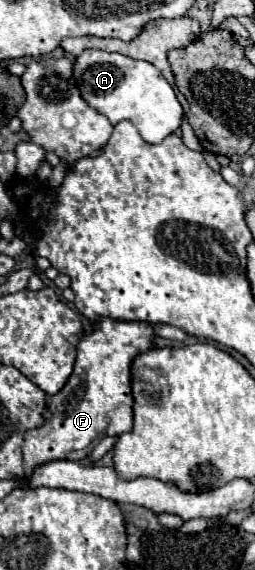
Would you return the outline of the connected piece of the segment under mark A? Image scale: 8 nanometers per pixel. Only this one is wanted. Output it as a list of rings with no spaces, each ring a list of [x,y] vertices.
[[[86,49],[74,61],[74,79],[78,81],[82,99],[92,109],[108,117],[112,125],[130,121],[148,143],[162,143],[182,123],[184,111],[174,89],[148,61],[136,61],[132,57],[100,49]]]

